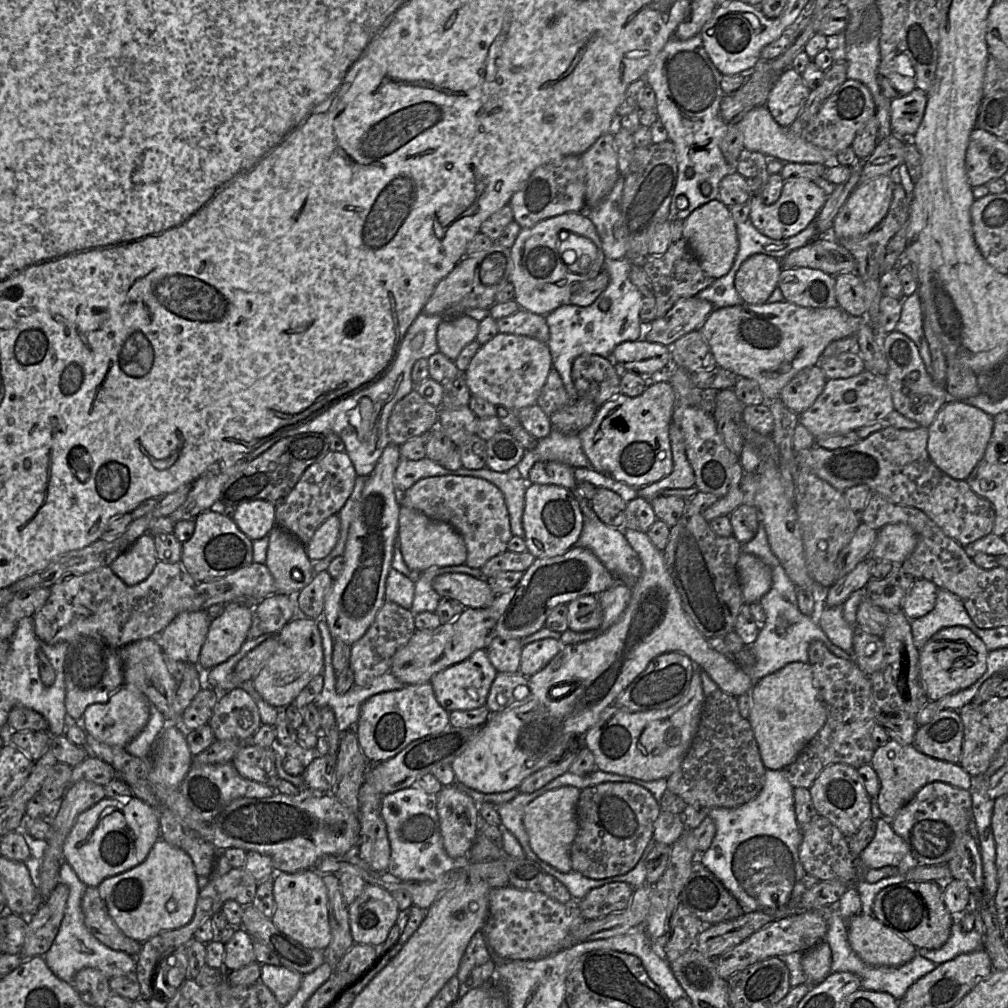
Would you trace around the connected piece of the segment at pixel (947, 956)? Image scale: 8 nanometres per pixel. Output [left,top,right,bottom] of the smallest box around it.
[917,916,984,965]

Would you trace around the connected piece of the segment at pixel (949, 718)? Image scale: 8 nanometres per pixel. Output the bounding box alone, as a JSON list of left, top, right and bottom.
[913,710,963,764]

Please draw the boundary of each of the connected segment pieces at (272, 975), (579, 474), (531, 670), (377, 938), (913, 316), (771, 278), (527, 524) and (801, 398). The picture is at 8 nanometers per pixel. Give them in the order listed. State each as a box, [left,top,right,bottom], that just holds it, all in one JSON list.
[[260,965,303,1007],[517,430,638,502],[519,638,563,677],[348,883,399,944],[895,293,933,375],[735,254,780,305],[523,483,584,559],[779,366,826,415]]

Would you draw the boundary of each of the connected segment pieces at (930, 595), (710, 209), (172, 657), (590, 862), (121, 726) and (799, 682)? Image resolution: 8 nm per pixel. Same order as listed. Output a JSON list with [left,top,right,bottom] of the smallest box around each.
[[902,579,938,620],[683,199,739,279],[158,608,221,665],[570,782,660,880],[81,685,150,747],[748,662,827,770]]

